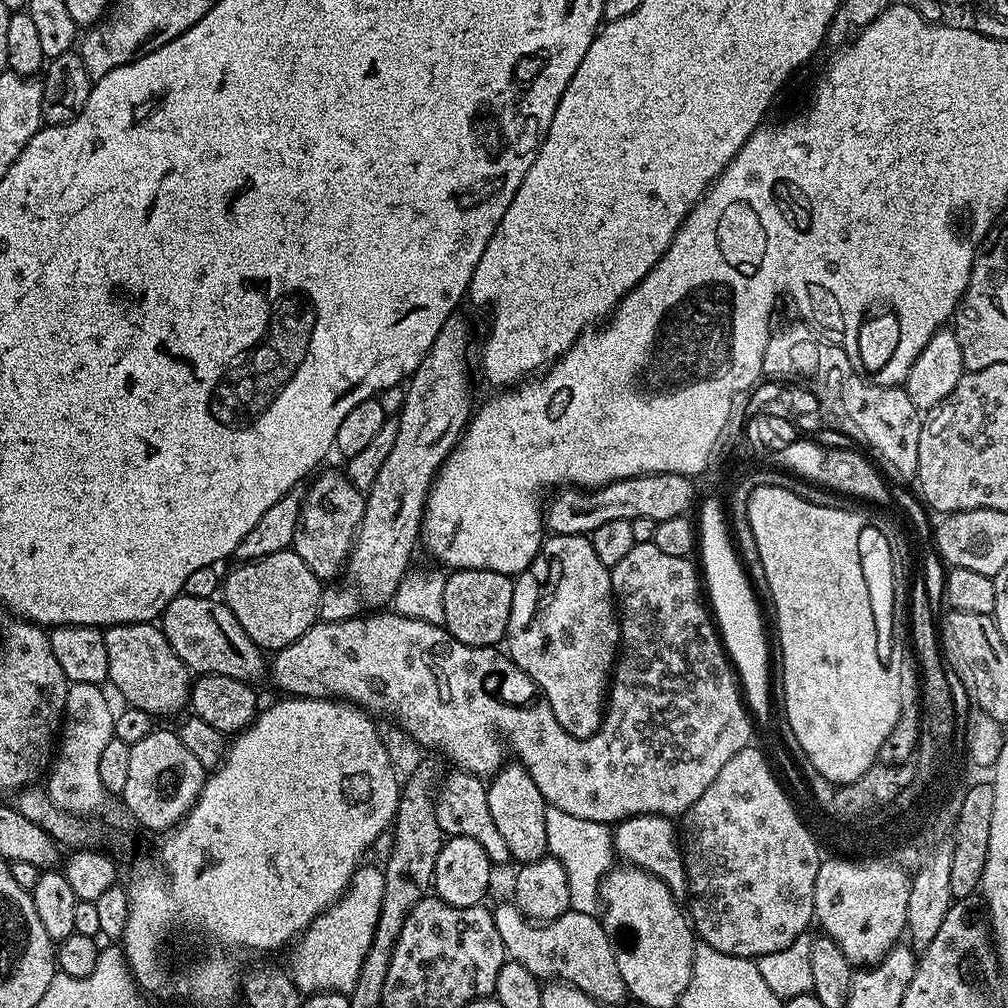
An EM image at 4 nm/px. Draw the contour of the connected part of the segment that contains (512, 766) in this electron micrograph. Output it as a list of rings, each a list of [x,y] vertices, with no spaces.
[[[518,762],[505,763],[504,767],[497,770],[496,775],[487,781],[486,787],[494,826],[498,826],[502,839],[506,841],[506,850],[510,850],[512,860],[529,864],[548,855],[546,810],[549,804],[542,798],[542,790],[534,786],[534,778],[530,778],[528,771]]]

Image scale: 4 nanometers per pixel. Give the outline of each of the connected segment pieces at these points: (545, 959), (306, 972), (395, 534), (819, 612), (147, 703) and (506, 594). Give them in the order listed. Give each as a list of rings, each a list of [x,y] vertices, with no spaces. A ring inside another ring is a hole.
[[[505,902],[491,909],[494,926],[502,937],[507,959],[518,962],[530,970],[541,982],[563,981],[578,990],[590,994],[602,1006],[620,1004],[626,1000],[622,974],[618,974],[618,962],[614,958],[612,940],[608,931],[596,916],[563,912],[557,920],[544,923],[529,920],[516,909],[515,904]]]
[[[360,866],[351,873],[352,885],[340,896],[337,904],[332,904],[324,913],[313,915],[312,925],[295,941],[296,965],[290,968],[290,975],[301,993],[343,992],[354,990],[354,982],[358,982],[358,974],[362,970],[362,962],[366,958],[366,950],[370,950],[370,942],[374,938],[374,930],[378,926],[378,916],[382,910],[382,894],[384,893],[384,873],[379,867],[364,868]]]
[[[454,314],[442,330],[438,330],[434,346],[430,346],[418,370],[408,377],[404,390],[404,405],[396,420],[398,439],[386,462],[382,462],[374,486],[366,489],[362,522],[348,556],[346,571],[339,582],[320,589],[318,617],[323,623],[342,622],[387,605],[411,567],[410,556],[422,532],[428,491],[470,419],[468,328],[459,320],[459,315]]]
[[[762,486],[754,490],[749,498],[749,522],[757,543],[758,554],[761,555],[762,567],[766,572],[766,581],[772,595],[771,607],[776,607],[776,628],[780,631],[780,655],[778,661],[784,667],[785,712],[783,719],[788,720],[787,731],[798,738],[798,746],[806,750],[806,758],[814,762],[814,770],[835,784],[849,784],[862,774],[866,774],[877,763],[876,755],[886,742],[886,734],[894,730],[894,722],[898,722],[896,713],[896,676],[892,672],[884,672],[880,668],[880,660],[876,660],[878,639],[875,634],[874,613],[870,608],[869,591],[866,590],[866,580],[862,578],[862,567],[858,556],[858,534],[866,525],[866,518],[860,510],[830,509],[828,506],[816,506],[803,501],[798,494],[790,490],[779,489],[778,486]]]
[[[152,622],[114,624],[103,629],[103,634],[106,659],[110,662],[107,683],[113,684],[131,707],[146,710],[153,718],[183,713],[189,707],[194,676],[182,658],[174,654],[170,642],[164,637],[163,627]]]
[[[457,568],[447,573],[443,609],[443,627],[458,642],[475,648],[490,648],[499,645],[508,635],[510,606],[514,598],[513,577],[498,574],[494,570]]]

